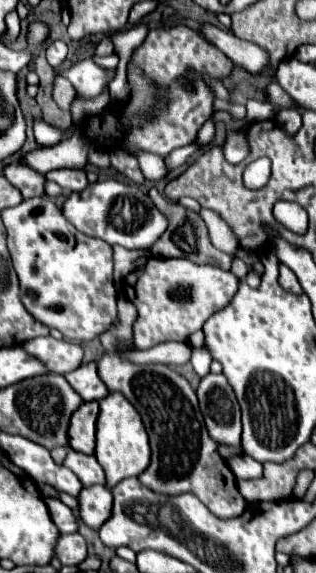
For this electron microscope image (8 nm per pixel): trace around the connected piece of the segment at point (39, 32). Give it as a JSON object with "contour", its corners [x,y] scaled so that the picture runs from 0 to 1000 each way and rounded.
{"contour":[[[104,40],[92,47],[92,79],[111,82],[117,75],[130,75],[149,65],[149,47],[136,40]]]}

